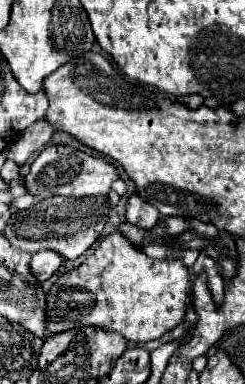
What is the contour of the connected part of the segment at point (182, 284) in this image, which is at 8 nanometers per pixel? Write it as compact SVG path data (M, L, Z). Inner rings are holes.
M112 233L100 241L88 259L52 281L46 293L46 329L62 333L80 325L100 327L122 335L130 343L160 339L184 321L190 275L182 261L150 261L126 237Z

